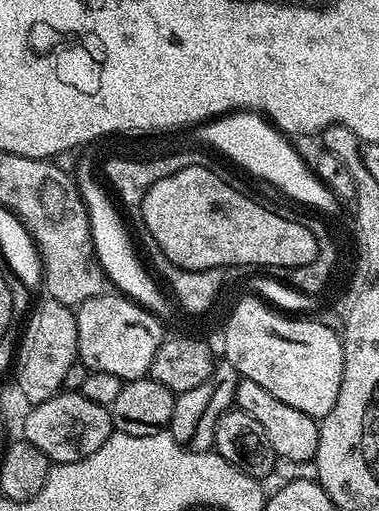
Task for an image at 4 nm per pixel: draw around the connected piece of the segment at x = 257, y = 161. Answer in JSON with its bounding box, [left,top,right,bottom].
[201,110,337,212]

